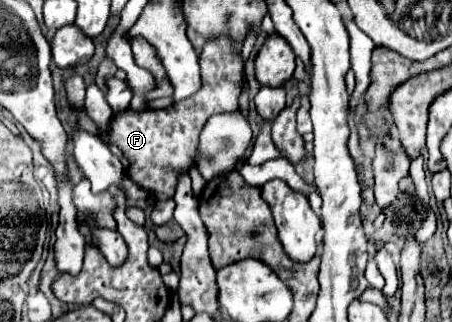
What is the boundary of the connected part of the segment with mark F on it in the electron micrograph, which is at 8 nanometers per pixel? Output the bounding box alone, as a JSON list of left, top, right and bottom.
[64,38,244,200]

